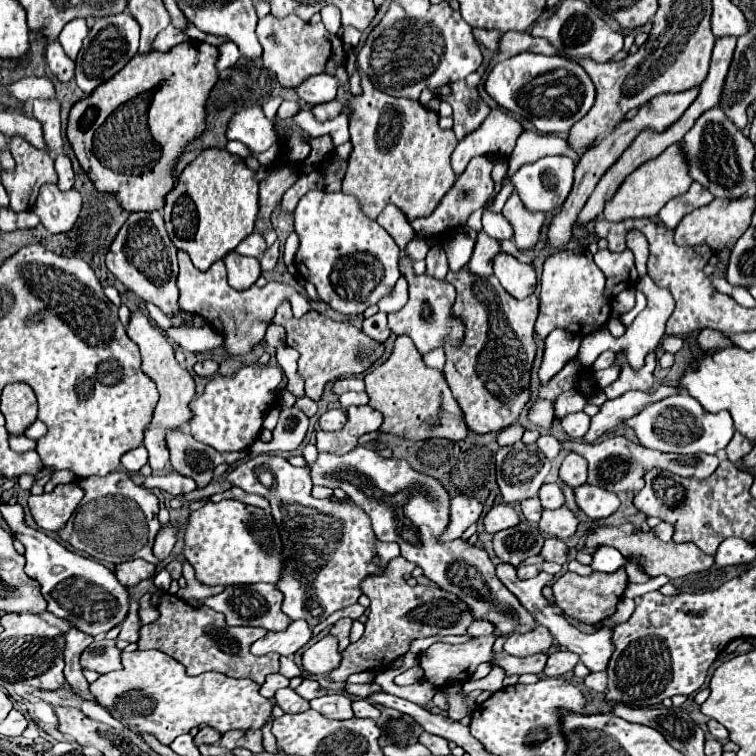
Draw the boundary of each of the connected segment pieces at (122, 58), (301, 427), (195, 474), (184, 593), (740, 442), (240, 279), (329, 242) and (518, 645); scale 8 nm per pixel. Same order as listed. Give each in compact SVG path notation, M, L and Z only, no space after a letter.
M129 13L95 19L95 25L85 37L77 57L77 69L75 69L77 85L83 89L83 93L87 95L93 93L101 83L119 73L133 59L137 47L139 47L139 23Z
M285 407L281 409L279 423L273 431L273 439L269 443L253 443L251 453L261 455L261 453L275 453L275 451L293 451L301 445L307 433L309 419L303 411L297 407Z
M177 429L175 433L167 433L167 447L169 447L169 451L171 451L171 465L173 465L173 469L175 469L179 475L185 475L185 477L195 479L195 483L197 483L199 489L207 487L207 485L213 481L213 477L215 477L215 475L213 475L213 469L215 469L217 465L221 465L221 463L235 463L247 455L246 450L231 453L215 451L213 447L195 441L187 431L181 431L181 429Z
M183 555L175 556L175 559L179 561L183 561L183 577L187 579L187 585L183 587L183 589L179 589L177 591L177 595L181 597L181 599L205 599L205 597L209 597L211 595L216 595L223 591L222 586L207 586L201 585L199 581L197 581L197 577L195 577L195 571L193 571L193 567L189 565L189 563L184 559Z
M739 431L733 435L731 443L728 443L725 448L728 459L735 463L741 460L745 455L747 455L755 446L755 443L751 443L747 437L743 437Z
M233 251L223 261L227 265L229 285L235 289L251 287L261 275L261 265L259 265L259 259L255 259L255 257L243 257Z
M313 189L309 191L295 209L295 233L299 235L299 251L295 255L295 267L297 273L305 279L315 283L317 293L325 303L329 303L335 311L345 315L357 315L363 313L369 305L375 305L381 297L385 297L397 279L399 273L399 247L395 241L391 241L391 235L377 225L377 221L369 219L361 211L361 203L357 197L341 193L341 191L321 191Z
M537 625L535 629L527 631L527 633L513 633L507 639L503 649L515 657L525 657L531 653L549 651L551 645L553 645L553 635L545 627Z

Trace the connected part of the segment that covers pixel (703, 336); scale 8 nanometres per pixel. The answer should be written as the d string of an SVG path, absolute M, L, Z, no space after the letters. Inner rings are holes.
M703 329L697 337L701 349L705 351L713 351L713 349L721 349L721 347L727 347L727 345L733 345L727 337L723 337L719 331L713 331L713 329Z

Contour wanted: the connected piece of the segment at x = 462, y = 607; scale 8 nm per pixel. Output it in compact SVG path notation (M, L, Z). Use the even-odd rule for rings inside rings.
M399 556L387 567L387 573L379 577L367 577L363 581L363 593L371 599L369 617L365 623L365 633L357 643L349 643L343 651L343 659L337 669L329 673L331 681L347 681L349 675L359 671L387 671L402 665L411 641L421 637L447 637L447 635L467 635L467 627L475 621L471 609L453 593L437 585L409 585L404 575L411 574L414 563Z

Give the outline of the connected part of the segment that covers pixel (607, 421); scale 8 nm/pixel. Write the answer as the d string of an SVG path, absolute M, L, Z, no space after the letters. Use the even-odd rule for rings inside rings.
M663 385L663 387L659 387L659 389L653 391L653 393L631 391L631 393L625 393L623 397L609 399L609 401L605 401L605 405L603 405L601 409L587 403L583 411L591 417L591 427L589 427L589 431L585 433L583 441L585 441L585 443L595 443L601 435L605 435L605 433L611 431L613 427L617 427L623 419L637 415L645 405L649 405L649 403L653 403L653 401L659 401L659 399L663 399L663 397L675 395L675 393L679 393L679 391L683 391L683 389L679 389L679 387L675 389L675 387L665 387L665 385Z

